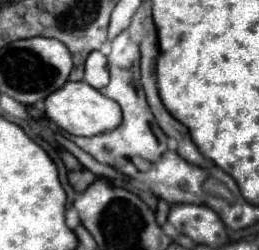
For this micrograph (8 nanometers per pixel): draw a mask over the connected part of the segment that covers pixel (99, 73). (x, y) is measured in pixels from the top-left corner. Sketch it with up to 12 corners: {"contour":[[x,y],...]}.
{"contour":[[91,52],[85,82],[95,90],[109,84],[107,58]]}

